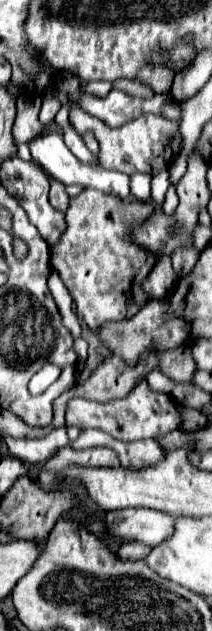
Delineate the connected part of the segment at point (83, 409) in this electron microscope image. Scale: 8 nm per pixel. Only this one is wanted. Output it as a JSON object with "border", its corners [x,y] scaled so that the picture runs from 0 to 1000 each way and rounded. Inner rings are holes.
{"border":[[[656,602],[656,609],[637,609],[637,615],[608,621],[604,628],[561,634],[524,634],[524,637],[410,637],[392,631],[335,634],[316,640],[307,672],[316,678],[363,675],[382,681],[410,681],[410,678],[486,681],[552,697],[627,700],[627,697],[741,694],[759,688],[835,681],[854,672],[854,659],[844,659],[844,637],[807,624],[731,621],[703,615],[684,602]]]}

